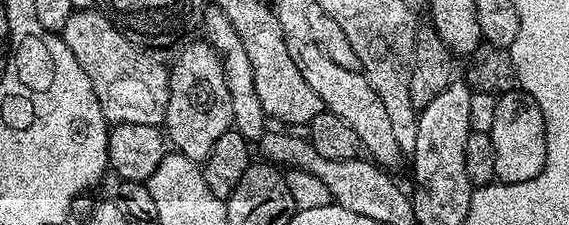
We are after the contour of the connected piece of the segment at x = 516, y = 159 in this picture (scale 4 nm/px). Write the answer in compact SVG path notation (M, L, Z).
M513 91L497 96L491 136L494 149L495 180L499 184L526 183L540 174L546 163L544 120L538 103L534 103L530 94Z

